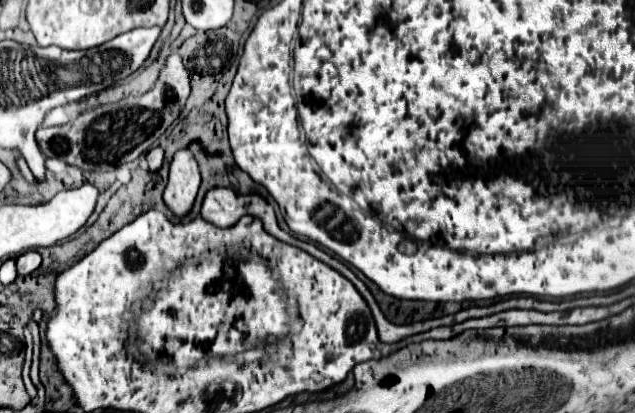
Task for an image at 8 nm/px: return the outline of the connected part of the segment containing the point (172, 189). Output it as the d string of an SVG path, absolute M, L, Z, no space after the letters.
M179 150L169 168L169 182L163 192L165 204L177 214L185 216L197 196L201 184L201 172L191 150Z

